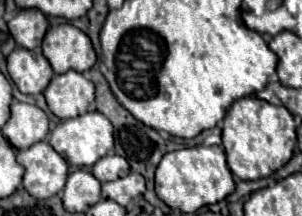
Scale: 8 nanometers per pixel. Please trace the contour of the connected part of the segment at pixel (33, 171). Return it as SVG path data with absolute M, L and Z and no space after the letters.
M46 140L30 146L28 150L20 150L18 152L18 164L22 164L26 168L26 172L24 172L24 188L34 198L52 198L66 184L68 164L66 164L66 160Z

